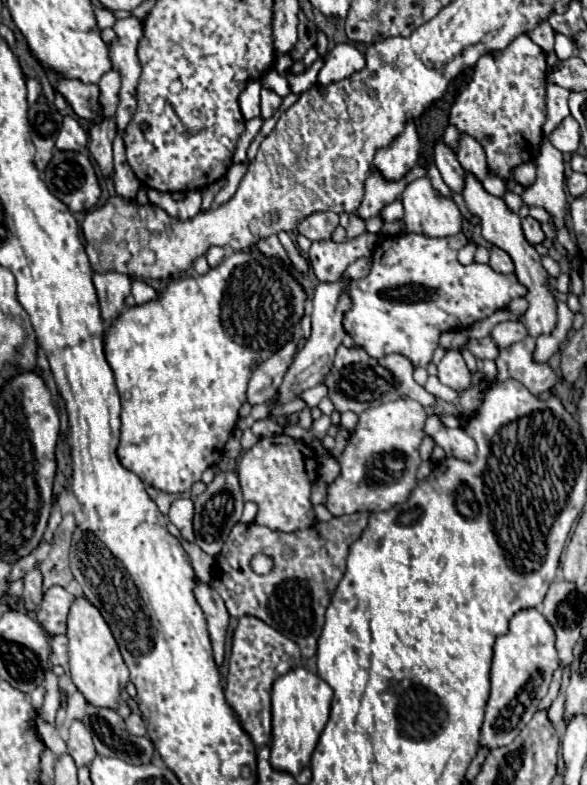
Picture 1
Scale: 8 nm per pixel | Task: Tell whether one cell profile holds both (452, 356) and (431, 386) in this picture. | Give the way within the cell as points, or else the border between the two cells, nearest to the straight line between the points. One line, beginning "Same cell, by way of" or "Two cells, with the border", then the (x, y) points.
Two cells, with the border (437, 375), (437, 378), (439, 378), (441, 384), (444, 384), (449, 388), (453, 388), (453, 390), (456, 390), (458, 393)

